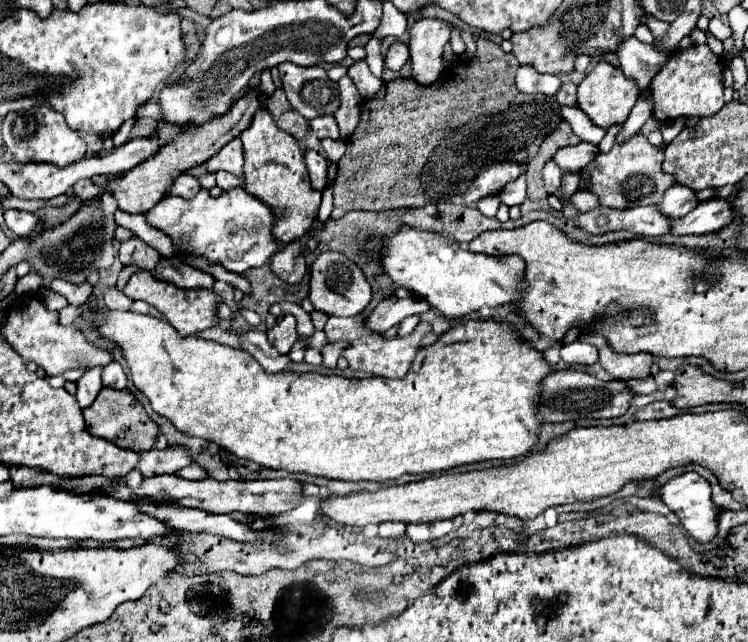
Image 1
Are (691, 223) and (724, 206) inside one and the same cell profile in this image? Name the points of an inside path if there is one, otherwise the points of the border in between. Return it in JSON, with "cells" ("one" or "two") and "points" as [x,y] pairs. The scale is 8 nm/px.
{"cells":"one","points":[[723,205]]}

